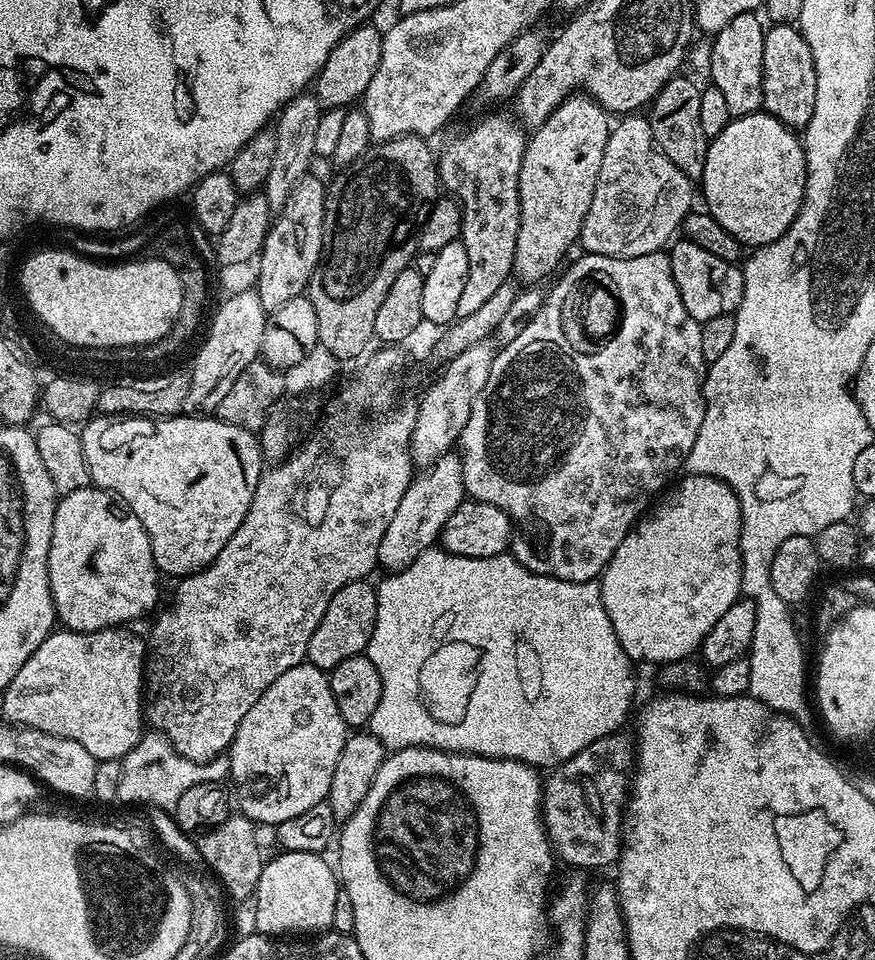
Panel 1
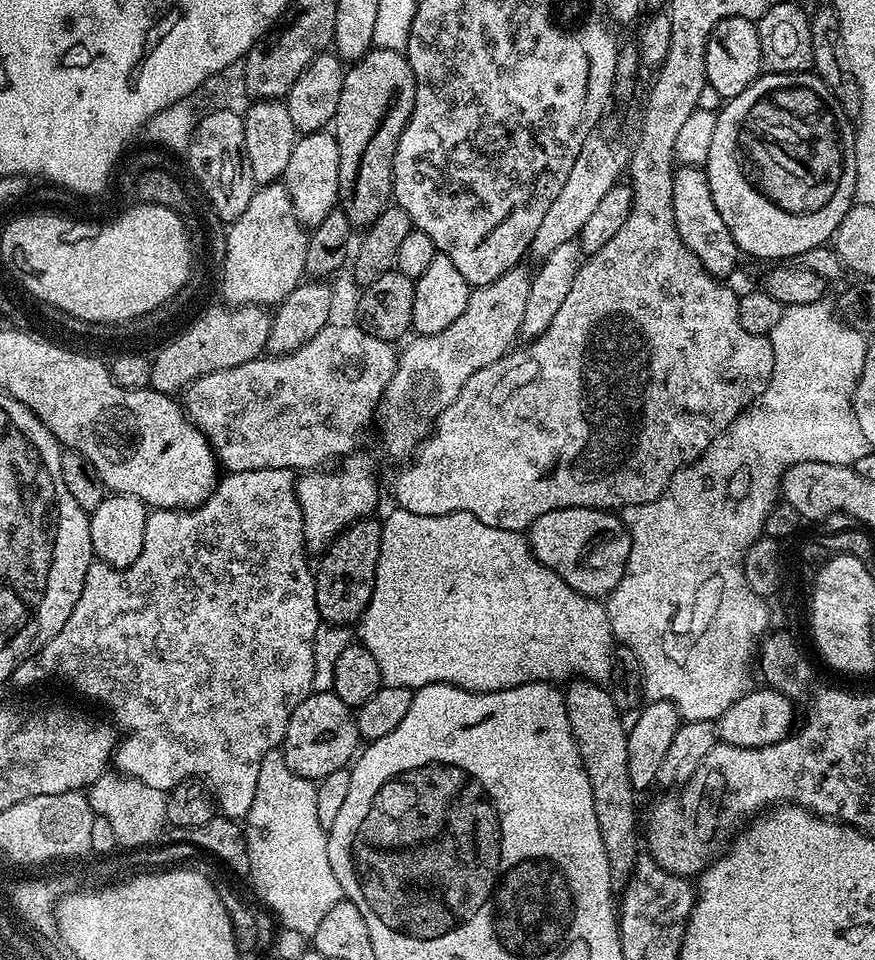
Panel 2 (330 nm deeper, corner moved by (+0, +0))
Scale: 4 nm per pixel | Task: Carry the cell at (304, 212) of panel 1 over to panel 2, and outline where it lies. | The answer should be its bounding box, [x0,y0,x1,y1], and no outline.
[282,131,340,229]

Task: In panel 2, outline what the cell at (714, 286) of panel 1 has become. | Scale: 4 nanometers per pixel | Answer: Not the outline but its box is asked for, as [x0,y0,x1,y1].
[673,166,742,278]

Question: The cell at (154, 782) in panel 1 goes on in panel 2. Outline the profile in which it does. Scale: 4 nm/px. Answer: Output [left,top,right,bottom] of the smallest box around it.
[86,772,167,848]

